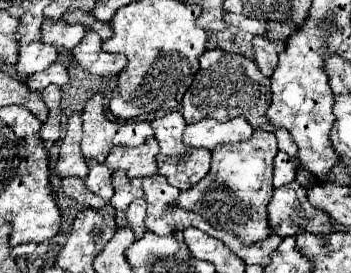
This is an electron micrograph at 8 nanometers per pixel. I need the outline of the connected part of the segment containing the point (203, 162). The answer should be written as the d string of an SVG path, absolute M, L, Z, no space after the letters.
M166 113L164 117L158 117L152 121L152 127L156 131L156 141L160 145L158 153L158 173L168 179L170 185L174 185L180 191L190 189L196 185L202 177L206 177L210 169L210 151L208 149L194 149L182 143L182 133L186 129L186 121L180 113Z

